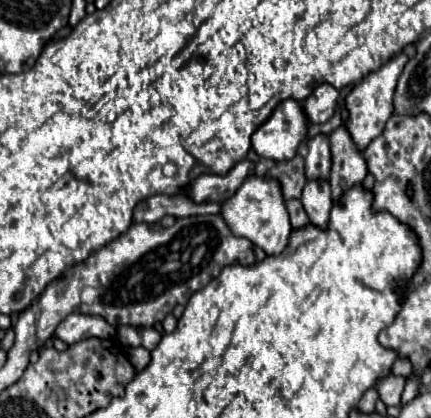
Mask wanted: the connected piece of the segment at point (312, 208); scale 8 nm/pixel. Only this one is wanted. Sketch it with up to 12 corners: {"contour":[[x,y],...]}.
{"contour":[[310,179],[302,205],[310,223],[328,225],[332,209],[328,179]]}

